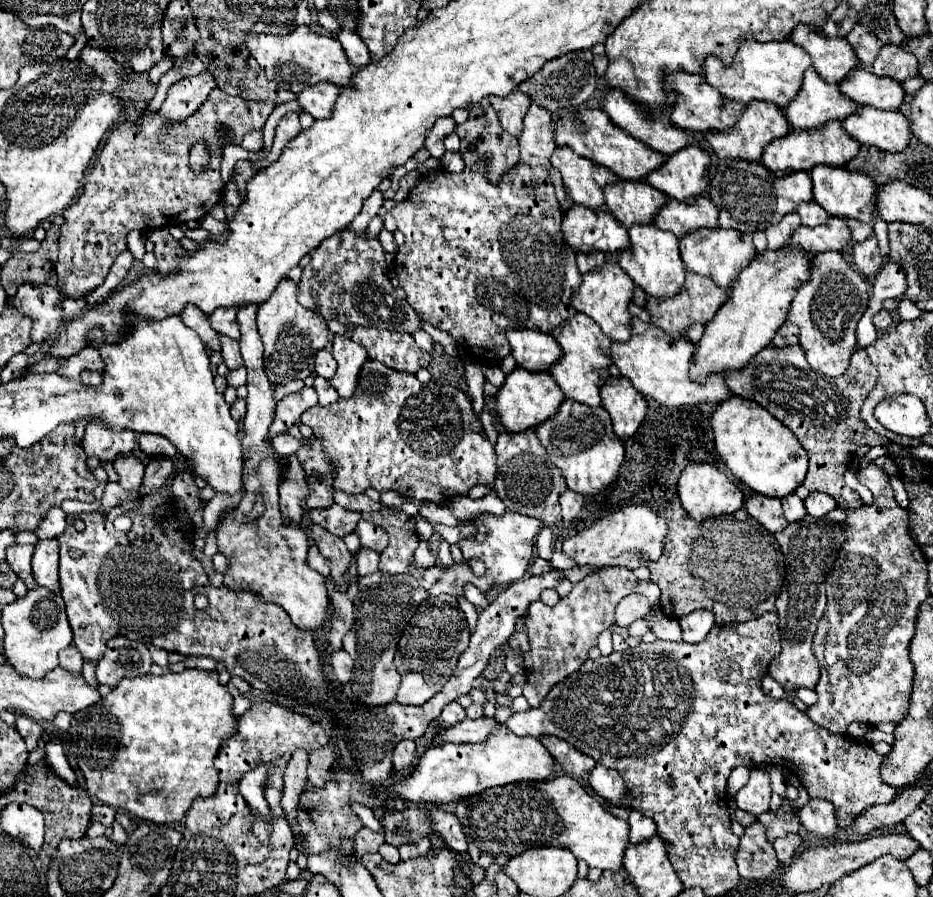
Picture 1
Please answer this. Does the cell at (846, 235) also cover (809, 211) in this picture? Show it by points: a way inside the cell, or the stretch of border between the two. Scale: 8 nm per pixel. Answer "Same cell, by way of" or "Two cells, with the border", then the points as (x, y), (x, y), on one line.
Two cells, with the border (802, 225), (811, 227), (820, 226), (820, 224), (825, 224), (831, 215)

